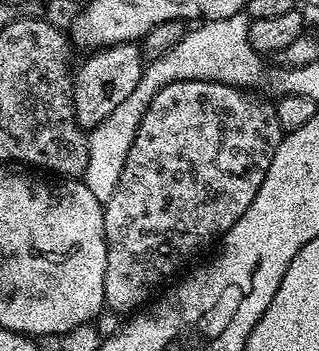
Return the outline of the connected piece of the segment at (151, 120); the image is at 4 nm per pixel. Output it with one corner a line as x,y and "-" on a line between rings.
183,80
182,82
170,82
162,90
158,90
158,94
154,94
154,98
150,102
150,106
146,110
146,114
142,118
142,122
138,126
138,134
134,134
134,142
130,146
130,154
126,154
126,166
122,170
122,178
118,178
114,181
114,187
116,188
112,192
112,197
106,200
104,204
104,241
106,242
106,282
104,283
104,302
107,311
112,312
128,312
124,314
132,314
137,311
136,308
141,304
141,306
147,305
149,303
152,291
163,282
167,276
172,276
184,263
187,262
191,256
196,256
200,251
203,250
207,244
215,245
225,234
230,230
230,226
234,226
234,222
238,222
238,218
242,218
242,214
246,214
246,206
250,206
250,202
254,202
254,194
258,194
258,186
262,186
262,182
266,178
266,174
270,170
270,162
274,162
274,154
278,150
280,141
282,139
282,129
280,123
278,122
278,114
276,113
275,103
269,102
267,104
264,100
259,100
258,97
252,96
251,91
245,90
240,86
233,86
231,84
219,84
216,80

